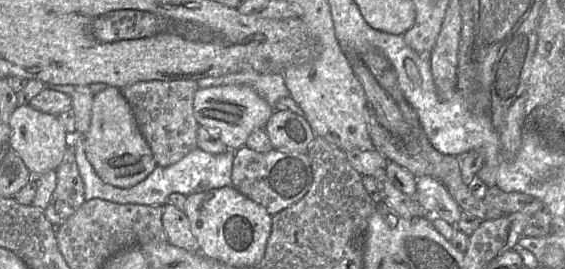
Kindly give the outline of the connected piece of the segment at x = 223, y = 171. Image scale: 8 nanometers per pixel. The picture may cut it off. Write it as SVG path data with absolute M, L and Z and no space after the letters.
M80 133L70 134L70 143L75 149L79 174L84 184L85 200L99 198L119 204L161 205L168 203L172 193L190 194L231 186L231 174L234 151L228 149L222 154L211 154L196 148L190 151L180 161L169 166L156 166L154 170L140 183L130 188L119 188L105 183L96 174L85 153L84 136Z

